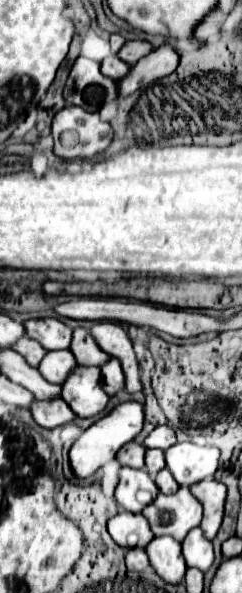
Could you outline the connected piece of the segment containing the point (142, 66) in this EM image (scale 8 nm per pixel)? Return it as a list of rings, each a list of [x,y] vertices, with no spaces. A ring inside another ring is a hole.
[[[167,44],[149,52],[149,56],[141,58],[135,66],[131,66],[129,76],[125,76],[125,80],[117,82],[117,88],[121,92],[119,98],[133,94],[135,90],[139,90],[145,84],[151,84],[153,80],[169,76],[177,68],[177,64],[179,64],[179,56]]]

